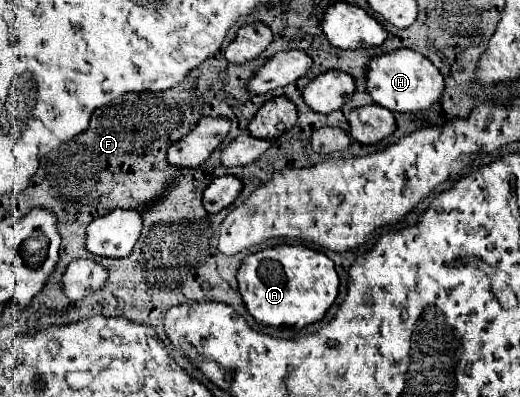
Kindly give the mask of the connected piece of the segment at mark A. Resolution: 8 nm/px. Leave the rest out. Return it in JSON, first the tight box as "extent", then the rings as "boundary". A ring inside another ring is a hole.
{"extent":[237,246,339,328],"boundary":[[[277,246],[247,256],[237,272],[237,282],[249,314],[259,324],[273,328],[305,328],[323,320],[339,294],[339,276],[333,260],[307,246]]]}

